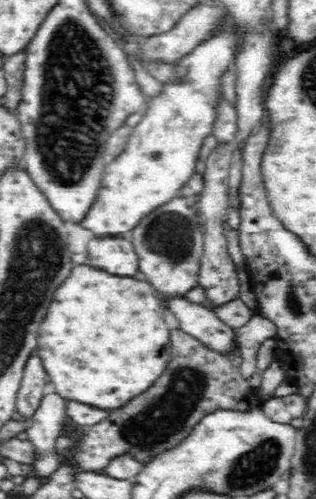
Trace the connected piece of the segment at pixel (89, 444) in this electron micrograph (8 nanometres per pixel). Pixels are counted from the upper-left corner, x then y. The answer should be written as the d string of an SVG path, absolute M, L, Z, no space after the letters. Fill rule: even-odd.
M180 329L170 332L170 344L171 362L163 376L147 392L135 396L123 408L113 410L105 420L81 435L74 455L78 458L77 467L101 472L113 458L122 455L133 455L145 464L187 438L191 428L215 409L245 412L255 408L254 405L261 407L257 391L240 371L241 354L231 358L222 356Z

